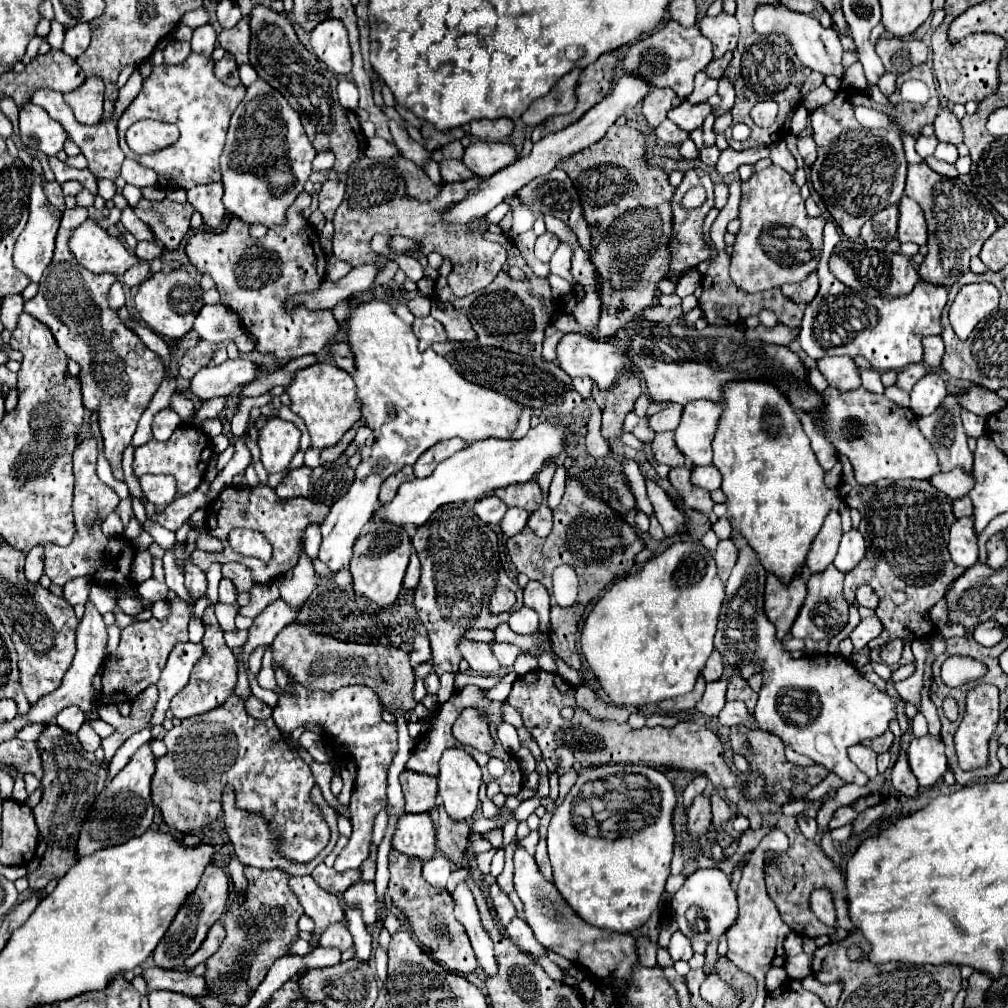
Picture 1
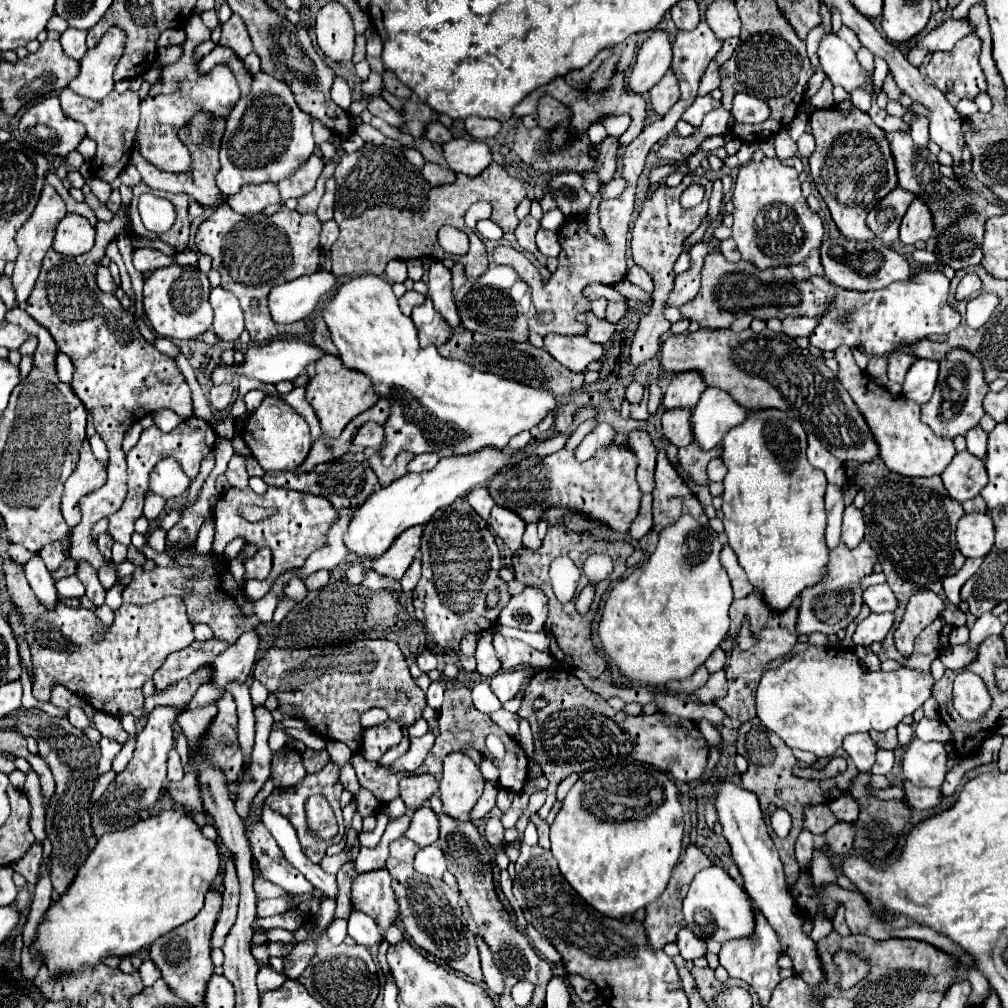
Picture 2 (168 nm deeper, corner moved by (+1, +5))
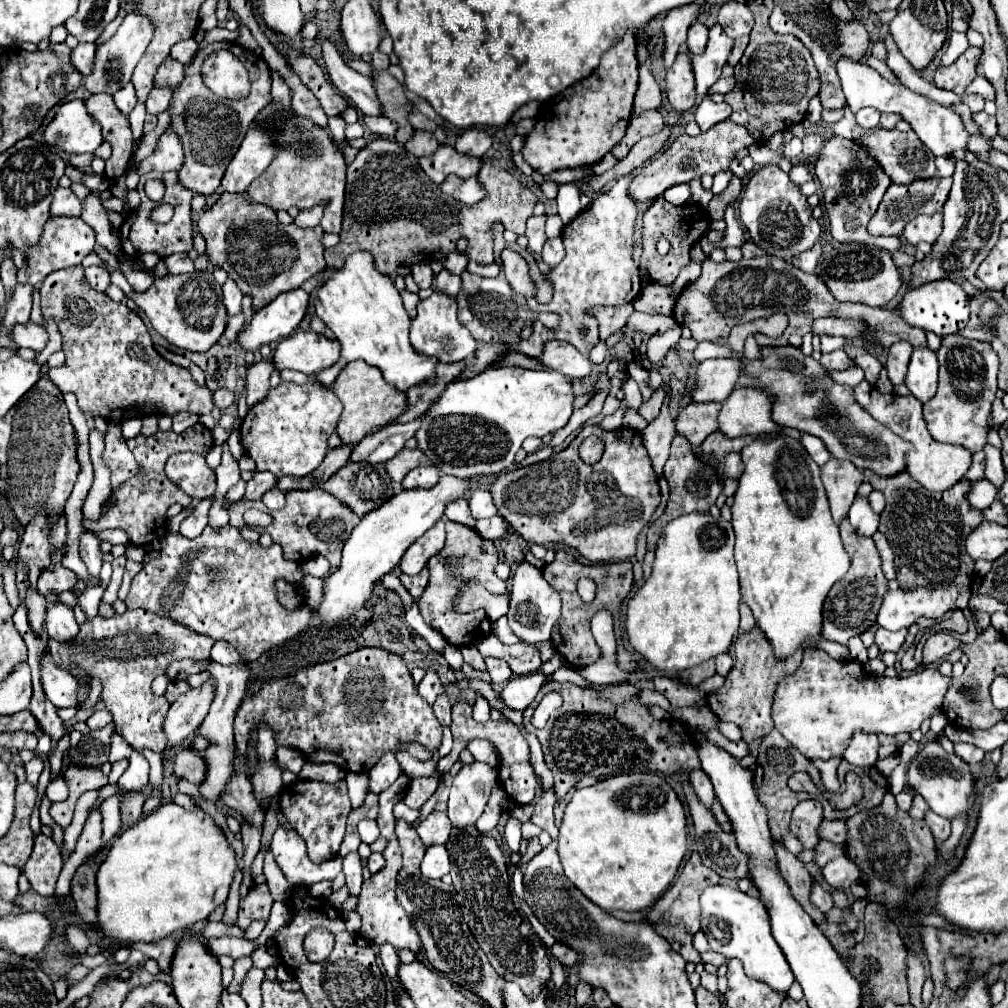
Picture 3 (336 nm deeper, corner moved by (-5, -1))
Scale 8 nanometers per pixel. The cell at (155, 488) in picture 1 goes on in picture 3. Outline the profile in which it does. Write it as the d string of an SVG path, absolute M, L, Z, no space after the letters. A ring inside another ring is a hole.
M182 452L170 456L166 462L166 476L196 502L216 492L216 474L206 466L200 454Z

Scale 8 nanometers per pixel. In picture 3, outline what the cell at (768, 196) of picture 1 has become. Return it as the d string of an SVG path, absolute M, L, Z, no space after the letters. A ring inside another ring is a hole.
M778 164L762 166L750 176L740 196L740 220L758 248L786 262L792 262L794 256L812 248L822 232L818 220L812 218L812 208L800 192L800 186L796 186Z

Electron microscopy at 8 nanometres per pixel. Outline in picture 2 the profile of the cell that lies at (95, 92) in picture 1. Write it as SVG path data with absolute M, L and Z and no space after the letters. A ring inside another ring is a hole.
M112 26L100 42L90 48L80 60L80 74L68 84L76 94L92 100L100 100L114 88L114 68L124 54L126 32L120 26Z

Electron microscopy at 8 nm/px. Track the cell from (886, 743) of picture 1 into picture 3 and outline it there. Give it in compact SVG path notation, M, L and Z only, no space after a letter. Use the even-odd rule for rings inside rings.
M880 734L878 736L878 740L880 740L880 758L886 758L890 754L898 754L908 738L910 738L908 734L898 734L898 736L884 736L884 734Z

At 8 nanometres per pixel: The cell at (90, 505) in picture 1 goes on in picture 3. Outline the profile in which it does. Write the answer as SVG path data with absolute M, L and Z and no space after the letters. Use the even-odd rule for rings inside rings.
M108 424L106 432L106 448L102 454L102 460L110 468L110 480L112 480L112 490L118 488L118 484L130 480L138 472L138 464L134 460L134 454L126 446L126 440L122 438L120 424Z

